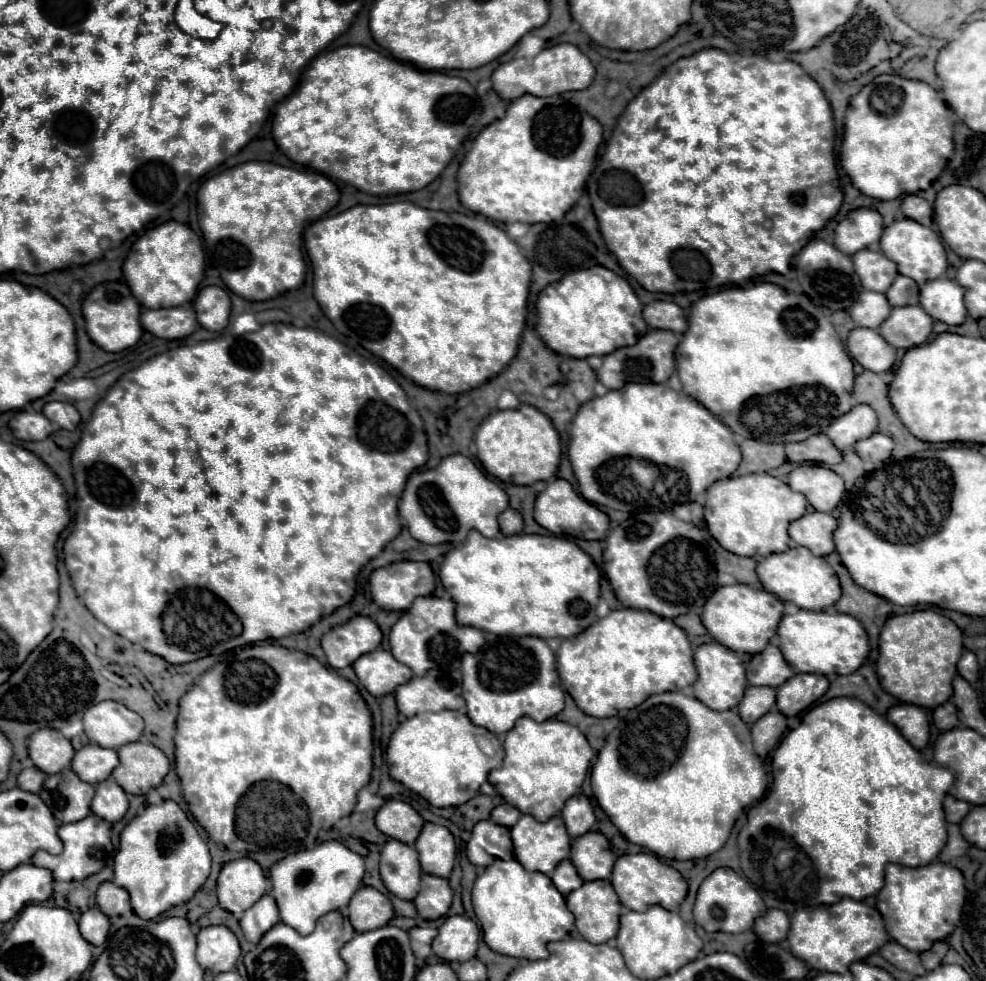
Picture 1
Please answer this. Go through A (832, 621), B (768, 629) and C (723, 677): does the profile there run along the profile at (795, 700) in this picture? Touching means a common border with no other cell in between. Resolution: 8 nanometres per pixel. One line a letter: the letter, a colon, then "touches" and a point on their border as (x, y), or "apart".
A: touches (813, 673)
B: apart
C: apart

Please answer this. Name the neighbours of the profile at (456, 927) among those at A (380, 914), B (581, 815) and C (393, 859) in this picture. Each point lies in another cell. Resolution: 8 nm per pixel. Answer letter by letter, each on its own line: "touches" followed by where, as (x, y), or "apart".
A: apart
B: apart
C: apart

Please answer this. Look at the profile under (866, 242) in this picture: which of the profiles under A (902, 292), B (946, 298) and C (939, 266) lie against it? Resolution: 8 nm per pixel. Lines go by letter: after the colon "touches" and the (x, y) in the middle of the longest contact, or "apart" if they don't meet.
A: apart
B: apart
C: touches (880, 237)

